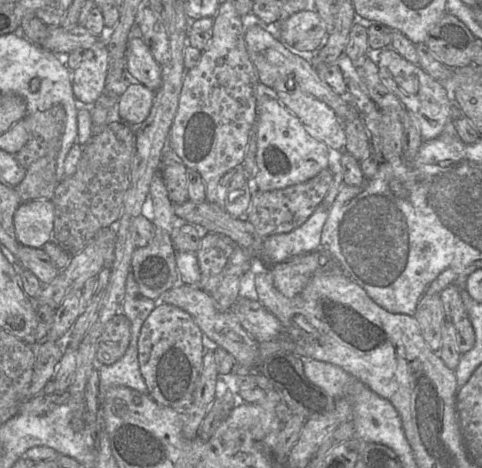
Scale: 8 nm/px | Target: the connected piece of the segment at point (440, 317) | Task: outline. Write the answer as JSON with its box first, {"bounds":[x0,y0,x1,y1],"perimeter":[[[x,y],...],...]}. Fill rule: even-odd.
{"bounds":[414,293,447,352],"perimeter":[[[424,293],[417,304],[414,318],[428,346],[438,352],[441,347],[442,327],[447,319],[439,294]]]}

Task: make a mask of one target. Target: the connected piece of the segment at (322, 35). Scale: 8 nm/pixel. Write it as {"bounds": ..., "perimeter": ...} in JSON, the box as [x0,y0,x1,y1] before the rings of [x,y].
{"bounds":[279,9,326,51],"perimeter":[[[315,9],[299,11],[279,25],[279,40],[287,48],[316,51],[326,37],[325,23]]]}

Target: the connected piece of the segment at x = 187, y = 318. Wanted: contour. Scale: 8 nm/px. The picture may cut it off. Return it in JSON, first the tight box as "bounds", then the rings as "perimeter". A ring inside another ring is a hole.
{"bounds":[138,302,206,411],"perimeter":[[[158,302],[144,321],[138,338],[139,368],[147,394],[160,405],[185,411],[192,402],[206,349],[203,332],[189,313],[177,306]]]}

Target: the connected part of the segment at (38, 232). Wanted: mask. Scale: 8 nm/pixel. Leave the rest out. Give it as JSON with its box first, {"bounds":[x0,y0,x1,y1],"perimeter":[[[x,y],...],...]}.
{"bounds":[15,200,54,248],"perimeter":[[[51,200],[23,202],[15,211],[15,237],[19,244],[43,248],[50,241],[54,224],[54,205]]]}

